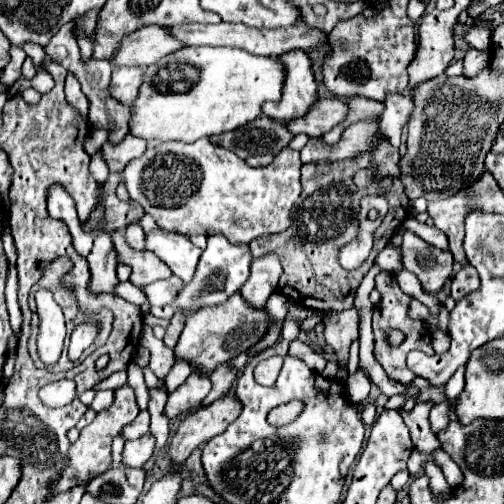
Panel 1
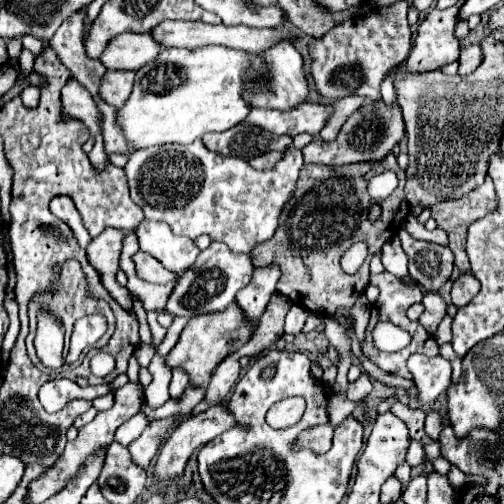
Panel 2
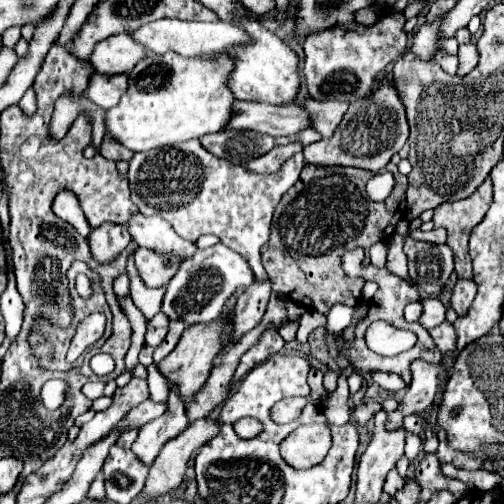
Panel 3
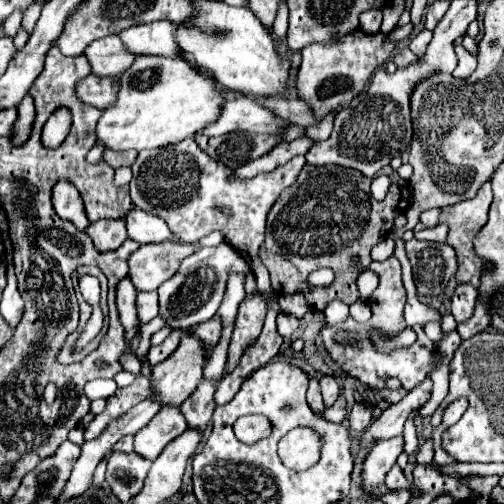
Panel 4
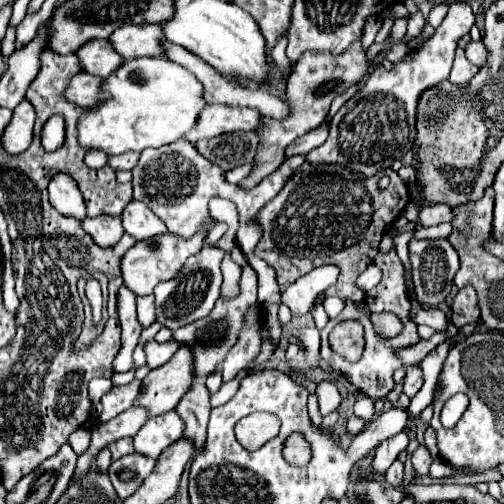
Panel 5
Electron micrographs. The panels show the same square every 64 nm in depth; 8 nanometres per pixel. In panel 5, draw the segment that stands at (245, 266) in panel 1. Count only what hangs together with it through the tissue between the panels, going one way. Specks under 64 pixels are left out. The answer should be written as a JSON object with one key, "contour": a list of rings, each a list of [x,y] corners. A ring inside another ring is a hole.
{"contour":[[[204,246],[196,256],[190,256],[188,262],[182,266],[176,278],[166,280],[156,286],[154,298],[156,298],[156,320],[170,328],[176,330],[180,326],[186,326],[198,318],[204,318],[212,312],[218,296],[220,296],[220,286],[222,286],[222,272],[220,272],[220,262],[224,258],[224,252],[214,246]]]}

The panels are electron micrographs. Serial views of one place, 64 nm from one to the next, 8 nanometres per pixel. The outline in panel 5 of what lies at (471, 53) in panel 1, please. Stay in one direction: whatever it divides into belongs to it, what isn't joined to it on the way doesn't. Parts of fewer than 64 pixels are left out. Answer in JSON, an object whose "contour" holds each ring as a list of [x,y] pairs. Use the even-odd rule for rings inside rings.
{"contour":[[[458,48],[456,50],[456,60],[454,60],[454,66],[452,66],[452,72],[450,72],[450,82],[456,84],[456,86],[466,86],[474,76],[476,76],[478,68],[472,66],[466,56],[464,56],[464,50]]]}

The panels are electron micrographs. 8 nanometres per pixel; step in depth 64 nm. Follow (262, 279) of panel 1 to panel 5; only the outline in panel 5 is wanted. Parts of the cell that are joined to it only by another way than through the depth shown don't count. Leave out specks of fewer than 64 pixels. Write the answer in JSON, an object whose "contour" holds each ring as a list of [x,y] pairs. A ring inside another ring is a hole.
{"contour":[[[248,314],[248,320],[244,324],[244,330],[236,342],[236,346],[228,352],[224,364],[222,364],[222,382],[234,380],[238,372],[252,370],[256,364],[256,356],[260,352],[260,336],[258,336],[258,316]]]}

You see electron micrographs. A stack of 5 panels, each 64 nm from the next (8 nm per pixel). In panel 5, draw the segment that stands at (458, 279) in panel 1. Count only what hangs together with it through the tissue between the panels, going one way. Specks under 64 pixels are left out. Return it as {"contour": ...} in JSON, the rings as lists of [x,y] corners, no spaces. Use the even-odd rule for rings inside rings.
{"contour":[[[466,286],[458,290],[454,302],[452,302],[452,324],[456,328],[462,328],[464,324],[480,320],[480,308],[476,300],[476,290],[472,286]]]}

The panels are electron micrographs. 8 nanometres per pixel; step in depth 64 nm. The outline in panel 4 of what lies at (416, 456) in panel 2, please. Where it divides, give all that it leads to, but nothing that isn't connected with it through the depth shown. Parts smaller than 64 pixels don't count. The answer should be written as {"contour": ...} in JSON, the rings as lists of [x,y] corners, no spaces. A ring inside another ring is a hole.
{"contour":[[[412,412],[412,416],[404,424],[404,434],[402,436],[406,440],[406,448],[404,448],[406,454],[414,454],[418,450],[418,434],[416,434],[416,428],[414,428],[414,418],[416,418],[416,412]]]}

